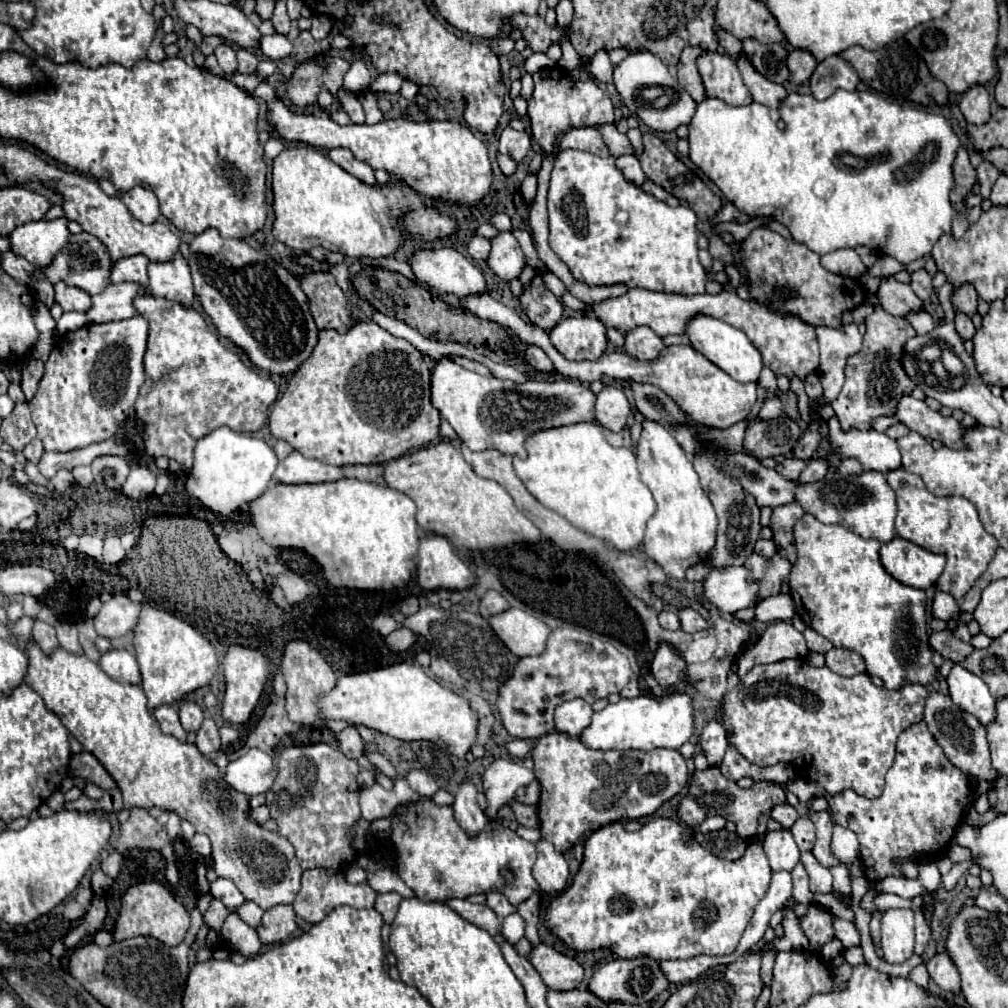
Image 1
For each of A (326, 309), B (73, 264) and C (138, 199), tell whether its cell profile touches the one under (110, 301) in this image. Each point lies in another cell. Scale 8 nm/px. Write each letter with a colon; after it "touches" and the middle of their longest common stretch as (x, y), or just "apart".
A: apart
B: touches (101, 291)
C: apart

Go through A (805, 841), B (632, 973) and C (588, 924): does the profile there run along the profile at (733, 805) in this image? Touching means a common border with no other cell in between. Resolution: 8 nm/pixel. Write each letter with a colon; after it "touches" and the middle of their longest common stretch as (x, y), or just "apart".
A: apart
B: apart
C: touches (685, 824)

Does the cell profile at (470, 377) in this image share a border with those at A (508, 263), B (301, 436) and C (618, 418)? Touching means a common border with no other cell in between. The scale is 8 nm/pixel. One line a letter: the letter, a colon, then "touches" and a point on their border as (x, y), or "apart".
A: apart
B: touches (429, 392)
C: touches (593, 408)

